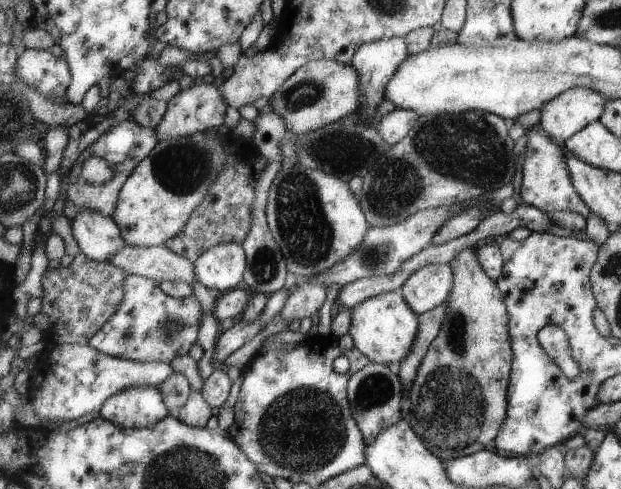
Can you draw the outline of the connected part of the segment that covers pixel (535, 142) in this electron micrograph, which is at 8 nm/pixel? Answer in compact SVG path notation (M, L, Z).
M538 123L528 129L528 144L526 160L523 166L523 185L521 196L524 202L537 206L546 212L560 212L560 210L572 210L582 214L587 220L592 218L591 206L582 198L576 188L575 178L572 174L571 163L564 152L564 145L544 131L542 124Z

